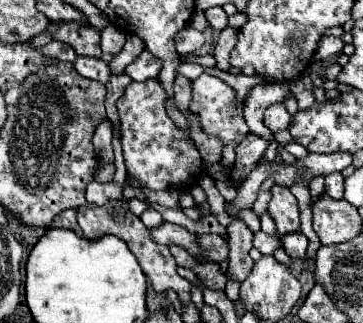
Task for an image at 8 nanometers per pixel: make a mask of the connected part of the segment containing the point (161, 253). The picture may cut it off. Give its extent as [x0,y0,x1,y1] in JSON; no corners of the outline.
[77,201,191,305]

